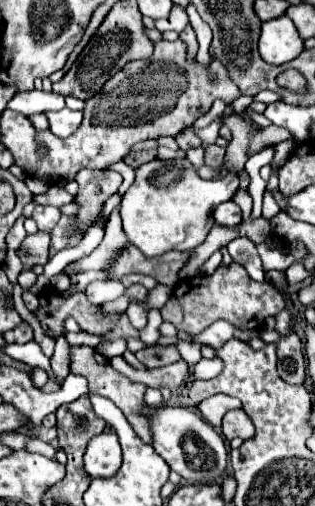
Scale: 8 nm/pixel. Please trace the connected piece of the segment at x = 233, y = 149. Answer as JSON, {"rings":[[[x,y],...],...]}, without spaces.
{"rings":[[[238,114],[224,116],[222,126],[228,126],[232,130],[232,139],[224,156],[224,165],[229,172],[242,170],[252,154],[268,148],[270,144],[278,144],[290,138],[290,132],[286,128],[278,128],[278,126],[252,128]]]}

